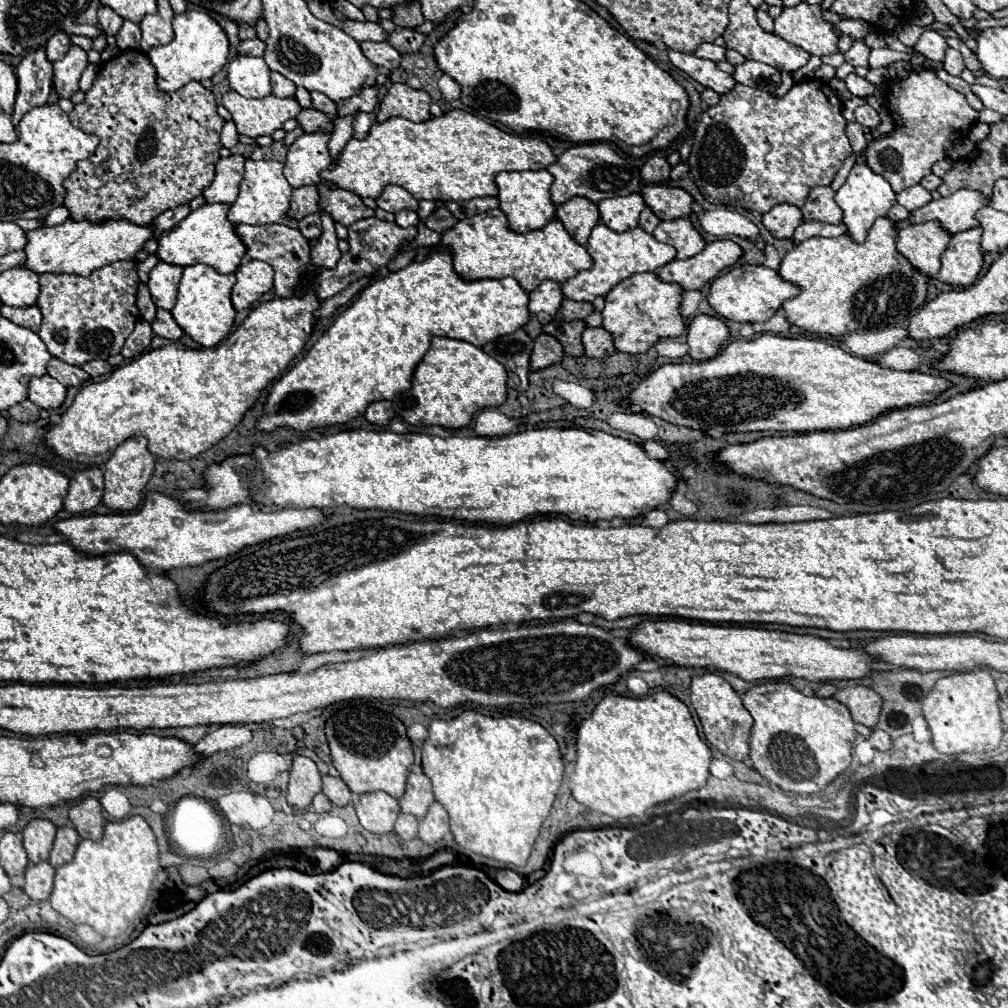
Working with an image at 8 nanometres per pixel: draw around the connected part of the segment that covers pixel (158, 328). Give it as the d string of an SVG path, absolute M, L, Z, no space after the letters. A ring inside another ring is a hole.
M158 310L156 312L156 318L152 320L152 332L160 338L168 338L168 340L180 340L184 336L182 328L174 322L172 314L166 312L166 310Z

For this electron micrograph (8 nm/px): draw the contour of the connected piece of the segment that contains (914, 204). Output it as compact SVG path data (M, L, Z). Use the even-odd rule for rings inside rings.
M916 184L916 186L912 186L912 188L906 188L904 192L900 192L898 196L898 204L902 204L906 210L918 210L918 208L922 208L924 204L928 204L930 200L932 200L932 196L930 196L930 192L924 188L924 186L920 186L920 184Z

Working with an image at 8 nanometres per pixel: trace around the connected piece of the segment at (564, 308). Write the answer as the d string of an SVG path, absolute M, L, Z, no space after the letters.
M564 300L560 306L560 314L556 316L558 320L584 320L588 314L592 314L594 308L590 302L574 302L574 300Z

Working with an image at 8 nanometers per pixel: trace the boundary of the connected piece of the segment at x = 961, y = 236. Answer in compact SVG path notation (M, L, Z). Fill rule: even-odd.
M970 228L958 232L950 238L948 248L942 254L942 266L938 272L938 280L966 288L972 286L980 268L982 268L982 250L980 250L980 236L982 228Z

